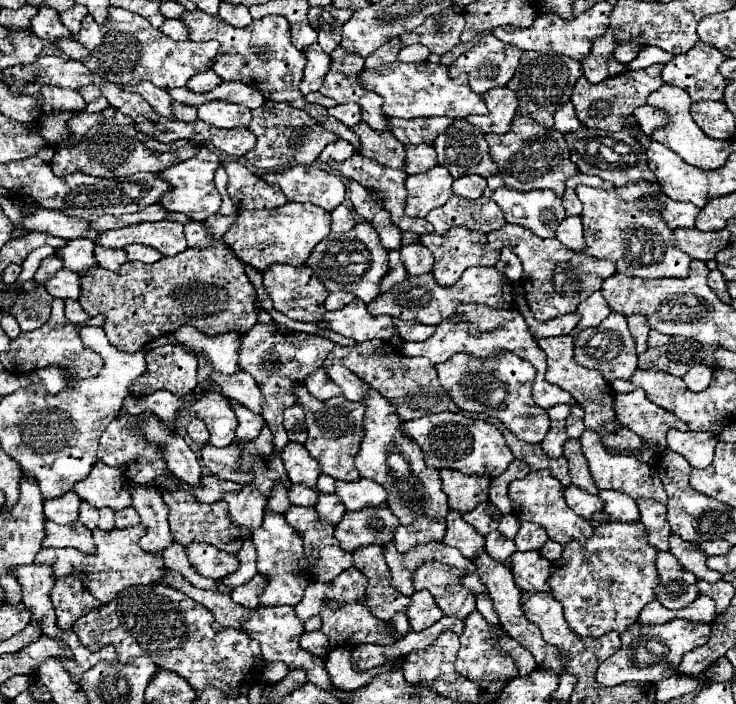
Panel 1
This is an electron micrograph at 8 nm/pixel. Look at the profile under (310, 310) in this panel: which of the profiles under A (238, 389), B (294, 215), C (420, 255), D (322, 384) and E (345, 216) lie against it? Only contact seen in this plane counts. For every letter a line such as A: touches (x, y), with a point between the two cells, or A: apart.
A: apart
B: touches (283, 263)
C: apart
D: apart
E: apart

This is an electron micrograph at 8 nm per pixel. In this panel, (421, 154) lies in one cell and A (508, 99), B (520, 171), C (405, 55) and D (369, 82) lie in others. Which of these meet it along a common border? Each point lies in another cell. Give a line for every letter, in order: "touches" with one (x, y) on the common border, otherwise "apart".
A: apart
B: apart
C: apart
D: apart

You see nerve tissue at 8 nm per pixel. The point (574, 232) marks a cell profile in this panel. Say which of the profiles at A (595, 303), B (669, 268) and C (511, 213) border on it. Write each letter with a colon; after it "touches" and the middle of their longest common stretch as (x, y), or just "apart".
A: apart
B: touches (583, 233)
C: touches (558, 225)

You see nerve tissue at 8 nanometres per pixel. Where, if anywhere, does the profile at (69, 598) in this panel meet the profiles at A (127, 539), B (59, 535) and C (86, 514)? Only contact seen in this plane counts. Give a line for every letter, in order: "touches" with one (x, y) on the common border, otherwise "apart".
A: touches (83, 585)
B: apart
C: apart

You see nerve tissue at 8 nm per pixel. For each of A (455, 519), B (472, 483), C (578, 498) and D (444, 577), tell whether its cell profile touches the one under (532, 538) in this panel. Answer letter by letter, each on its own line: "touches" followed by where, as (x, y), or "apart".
A: apart
B: apart
C: apart
D: apart

